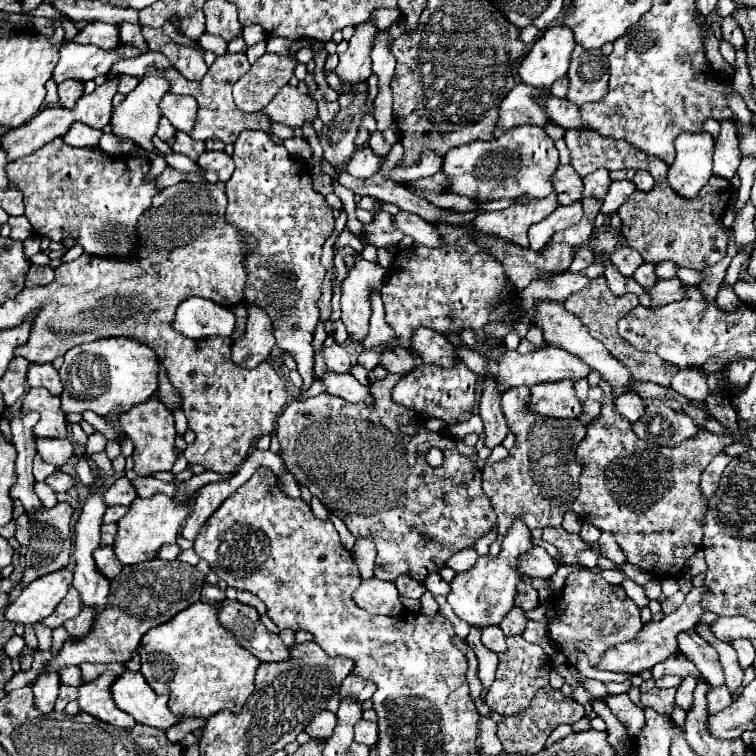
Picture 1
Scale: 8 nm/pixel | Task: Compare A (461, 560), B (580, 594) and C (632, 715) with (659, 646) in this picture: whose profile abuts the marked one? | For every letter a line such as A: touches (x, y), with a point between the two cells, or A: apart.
A: apart
B: touches (619, 644)
C: apart

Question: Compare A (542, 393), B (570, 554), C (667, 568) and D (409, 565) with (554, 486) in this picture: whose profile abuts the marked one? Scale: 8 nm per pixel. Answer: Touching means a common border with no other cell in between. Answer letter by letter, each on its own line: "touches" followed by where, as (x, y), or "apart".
A: touches (539, 412)
B: touches (551, 526)
C: touches (581, 468)
D: touches (488, 500)

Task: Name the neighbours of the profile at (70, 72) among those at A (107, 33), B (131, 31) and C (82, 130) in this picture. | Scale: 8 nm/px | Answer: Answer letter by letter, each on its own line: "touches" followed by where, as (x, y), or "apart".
A: touches (97, 46)
B: touches (132, 44)
C: apart

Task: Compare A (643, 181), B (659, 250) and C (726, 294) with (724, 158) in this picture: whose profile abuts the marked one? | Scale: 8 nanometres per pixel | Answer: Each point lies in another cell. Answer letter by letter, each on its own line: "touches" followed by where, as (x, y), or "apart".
A: apart
B: touches (721, 176)
C: apart

